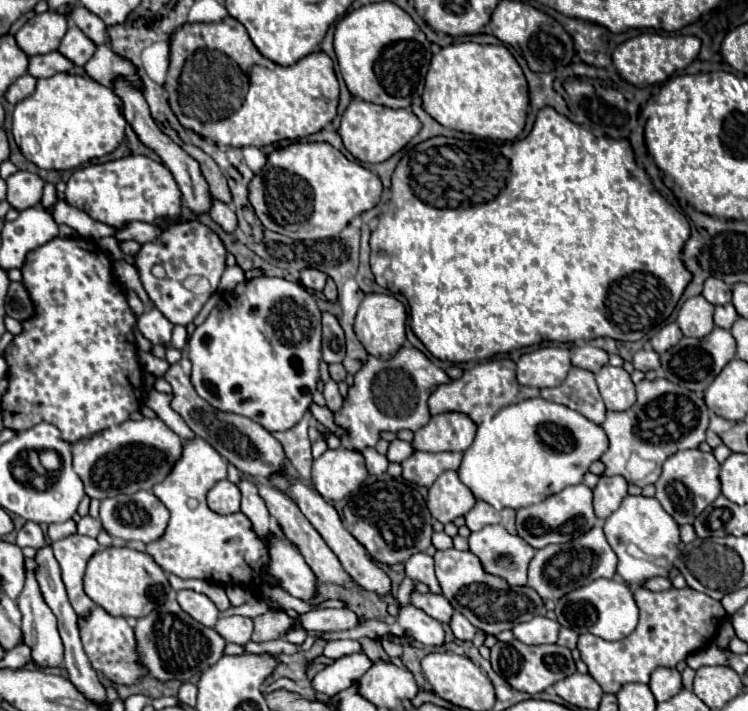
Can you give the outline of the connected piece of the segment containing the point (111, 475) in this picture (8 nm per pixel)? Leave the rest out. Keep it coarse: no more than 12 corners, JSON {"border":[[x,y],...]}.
{"border":[[127,419],[73,443],[91,499],[151,489],[181,441]]}

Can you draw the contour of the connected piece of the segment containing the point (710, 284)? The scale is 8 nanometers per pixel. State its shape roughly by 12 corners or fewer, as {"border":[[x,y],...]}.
{"border":[[707,279],[703,297],[713,305],[731,301],[731,287]]}

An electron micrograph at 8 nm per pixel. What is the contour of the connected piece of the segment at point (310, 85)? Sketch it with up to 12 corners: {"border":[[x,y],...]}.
{"border":[[233,17],[173,35],[165,91],[217,145],[335,119],[329,55],[281,67]]}

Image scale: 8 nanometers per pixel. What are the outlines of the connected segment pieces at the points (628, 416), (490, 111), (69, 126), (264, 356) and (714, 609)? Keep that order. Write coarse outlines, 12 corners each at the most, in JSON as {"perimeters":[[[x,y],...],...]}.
{"perimeters":[[[667,379],[637,383],[637,403],[609,411],[603,477],[637,453],[657,463],[705,441],[709,409]],[[505,45],[431,59],[423,109],[443,127],[513,142],[529,95]],[[57,73],[13,111],[39,169],[67,171],[117,149],[121,99]],[[257,277],[189,337],[201,399],[269,433],[309,409],[321,311]],[[639,587],[639,625],[577,649],[605,693],[711,645],[727,615],[689,587]]]}

